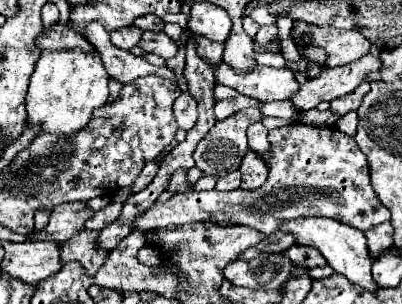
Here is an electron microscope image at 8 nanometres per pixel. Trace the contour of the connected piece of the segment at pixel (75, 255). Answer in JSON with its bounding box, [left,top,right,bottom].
[61,230,107,276]

